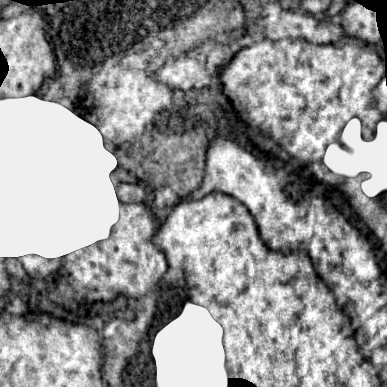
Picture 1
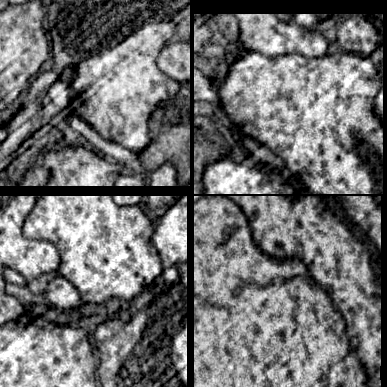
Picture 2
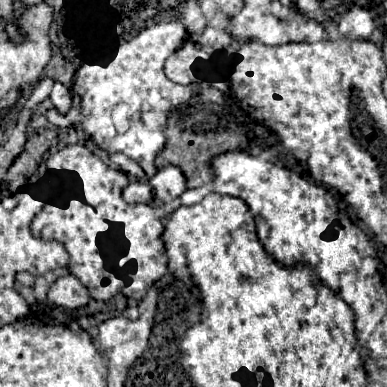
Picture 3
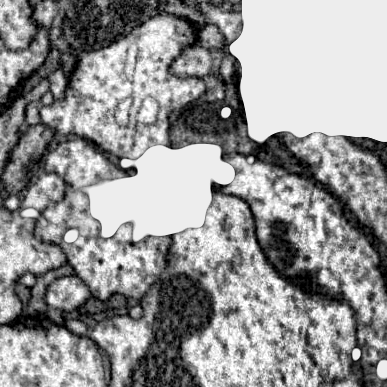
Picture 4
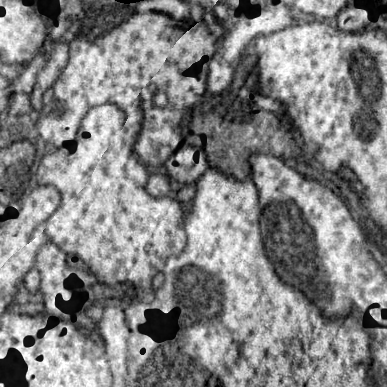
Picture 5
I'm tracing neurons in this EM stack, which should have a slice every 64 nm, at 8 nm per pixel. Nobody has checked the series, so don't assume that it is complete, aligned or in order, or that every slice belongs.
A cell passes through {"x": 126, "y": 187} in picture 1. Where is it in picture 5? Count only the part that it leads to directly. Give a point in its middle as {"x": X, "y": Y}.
{"x": 158, "y": 186}

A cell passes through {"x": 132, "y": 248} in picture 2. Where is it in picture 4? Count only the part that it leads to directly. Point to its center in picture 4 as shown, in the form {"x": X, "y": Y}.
{"x": 118, "y": 248}

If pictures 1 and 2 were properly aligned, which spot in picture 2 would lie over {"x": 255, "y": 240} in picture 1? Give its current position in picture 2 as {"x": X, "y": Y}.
{"x": 249, "y": 242}

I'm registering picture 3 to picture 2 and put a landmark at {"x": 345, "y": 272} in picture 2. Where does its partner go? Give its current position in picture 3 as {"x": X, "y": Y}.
{"x": 351, "y": 270}

